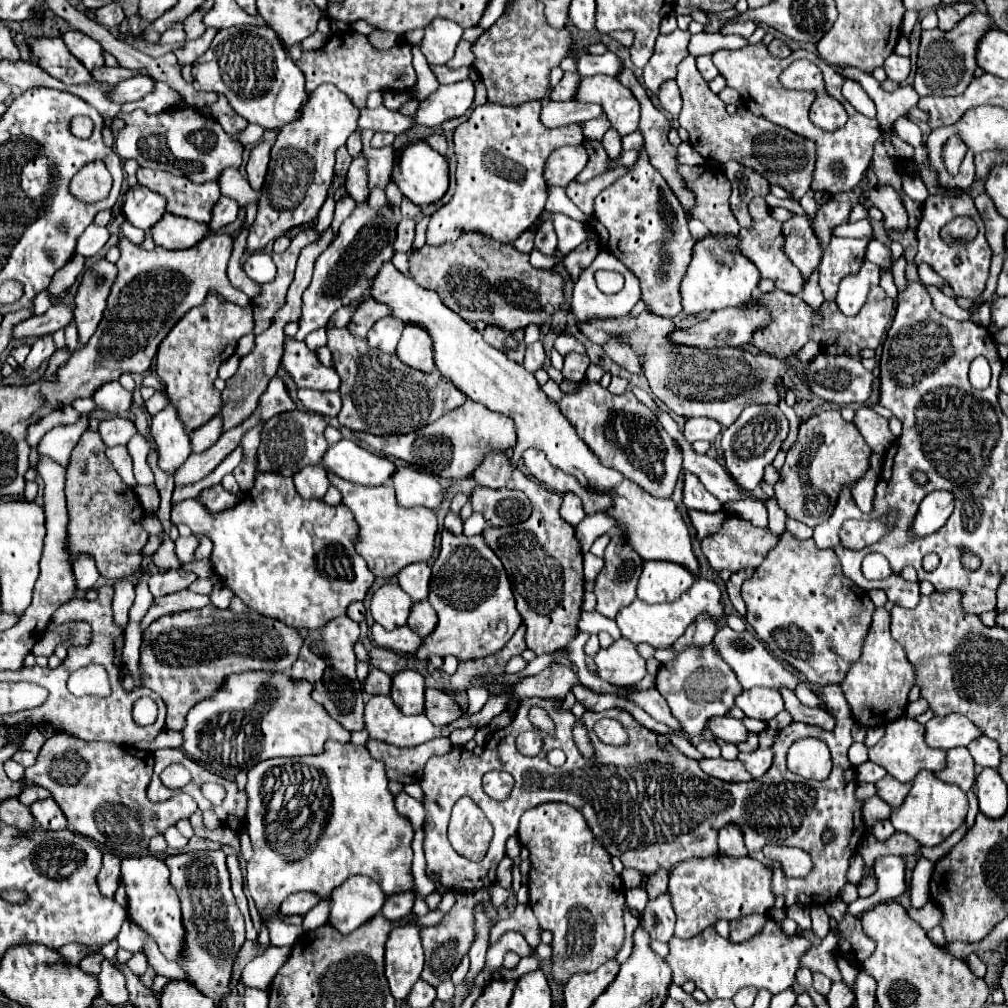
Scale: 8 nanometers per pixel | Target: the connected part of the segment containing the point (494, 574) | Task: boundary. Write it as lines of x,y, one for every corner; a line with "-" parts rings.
448,529
442,531
440,553
432,565
428,601
438,613
438,623
412,653
414,659
426,661
430,655
454,655
460,661
482,659
498,653
522,623
508,585
508,575
482,535
456,537

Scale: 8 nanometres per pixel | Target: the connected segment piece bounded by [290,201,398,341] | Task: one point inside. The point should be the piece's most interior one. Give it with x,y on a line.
342,275

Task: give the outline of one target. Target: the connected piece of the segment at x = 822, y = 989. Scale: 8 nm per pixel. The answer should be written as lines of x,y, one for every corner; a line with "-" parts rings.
818,972
812,973
812,976
815,990
826,996
831,989
832,982
826,976

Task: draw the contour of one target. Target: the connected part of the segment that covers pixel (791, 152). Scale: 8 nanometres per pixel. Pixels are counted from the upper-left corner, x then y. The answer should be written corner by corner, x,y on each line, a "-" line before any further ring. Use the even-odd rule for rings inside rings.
688,55
678,65
678,77
676,77
676,83
684,99
684,107
678,121
688,131
690,145
704,159
712,159
716,163
738,161
752,171
764,173
764,177
770,183
786,189
792,201
800,201
800,197
810,189
810,181
812,181
812,171
816,161
814,141
798,137
796,133
790,133
788,129
782,129
766,121
764,117
756,117
746,107
738,107
734,115
728,115
726,105
718,99
718,95
710,91
708,83
698,73
694,61
696,57

